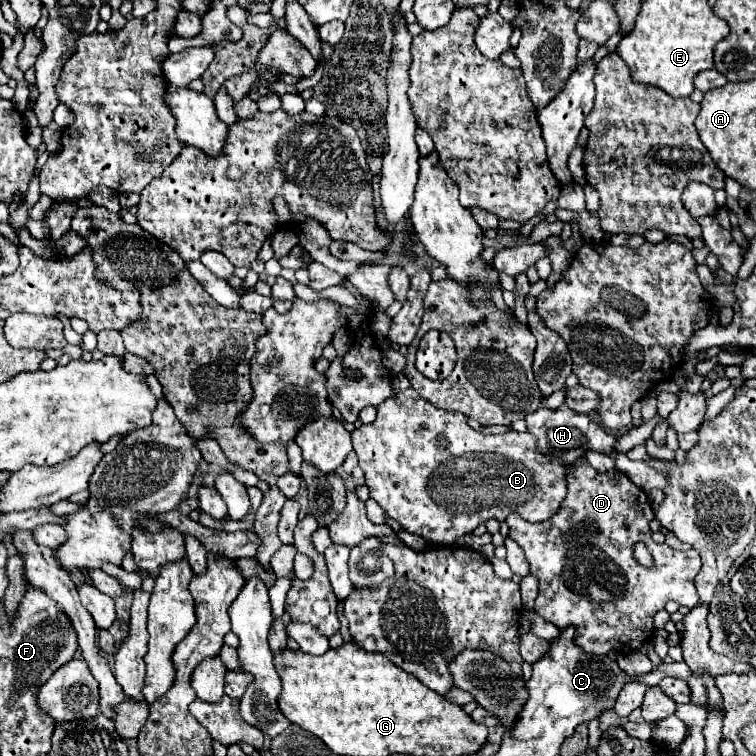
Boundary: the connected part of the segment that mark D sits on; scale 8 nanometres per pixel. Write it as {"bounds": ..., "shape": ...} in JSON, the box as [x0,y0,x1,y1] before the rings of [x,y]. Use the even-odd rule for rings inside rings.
{"bounds":[506,458,700,654],"shape":[[[580,458],[574,464],[576,468],[568,474],[568,494],[560,510],[542,524],[530,524],[518,514],[510,514],[510,518],[506,518],[506,524],[510,528],[508,538],[512,538],[524,550],[530,564],[530,574],[538,578],[540,590],[534,610],[544,620],[552,622],[560,630],[566,626],[576,626],[580,630],[580,648],[588,654],[608,654],[610,650],[626,652],[626,648],[636,650],[652,638],[654,614],[662,610],[668,600],[674,600],[688,608],[694,608],[698,604],[694,578],[700,572],[700,554],[696,550],[672,550],[670,546],[656,544],[652,540],[648,524],[654,518],[654,510],[646,492],[636,488],[636,484],[626,474],[618,470],[600,474],[586,462],[586,458]],[[636,542],[644,542],[652,552],[652,568],[636,562],[632,548]]]}

